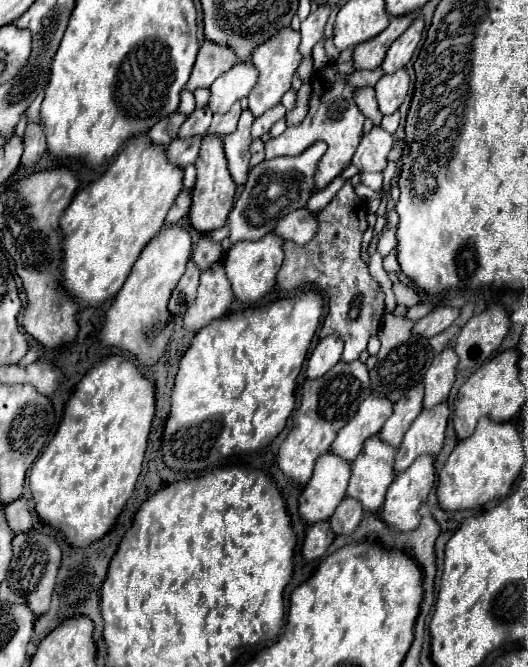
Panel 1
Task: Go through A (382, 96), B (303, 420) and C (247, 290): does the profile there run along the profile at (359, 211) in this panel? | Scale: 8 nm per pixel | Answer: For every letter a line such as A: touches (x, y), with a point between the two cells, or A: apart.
A: apart
B: touches (348, 362)
C: touches (281, 264)

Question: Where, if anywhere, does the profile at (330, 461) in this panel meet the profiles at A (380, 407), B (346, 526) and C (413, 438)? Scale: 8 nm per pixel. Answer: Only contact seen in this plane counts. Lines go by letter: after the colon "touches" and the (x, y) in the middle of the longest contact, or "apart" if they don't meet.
A: touches (339, 457)
B: touches (336, 507)
C: apart

